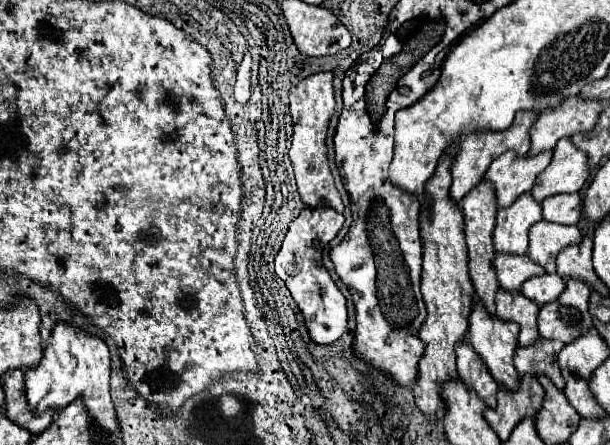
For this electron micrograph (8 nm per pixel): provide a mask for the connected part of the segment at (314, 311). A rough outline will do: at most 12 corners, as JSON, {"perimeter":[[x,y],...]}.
{"perimeter":[[304,208],[276,256],[276,274],[310,338],[346,330],[346,298],[322,264],[344,216]]}

